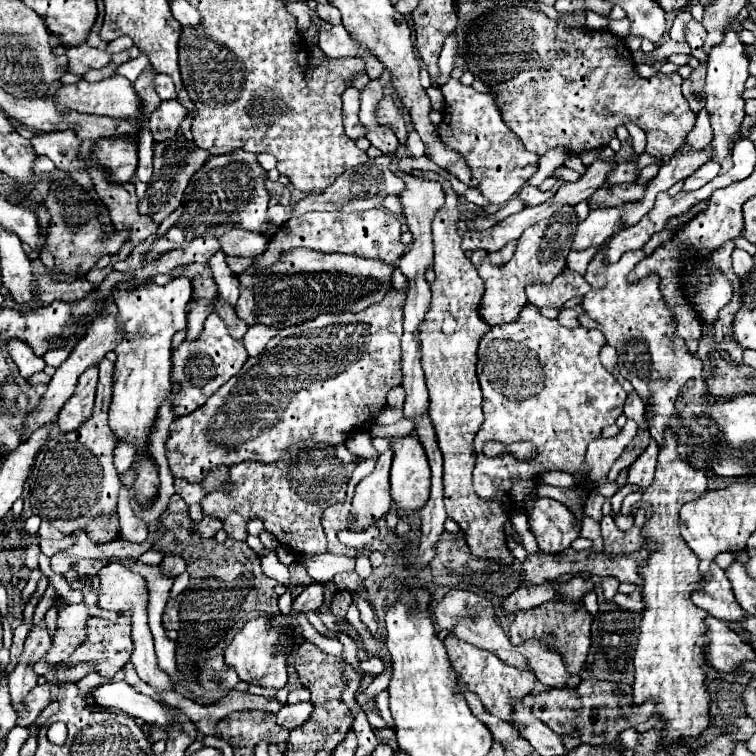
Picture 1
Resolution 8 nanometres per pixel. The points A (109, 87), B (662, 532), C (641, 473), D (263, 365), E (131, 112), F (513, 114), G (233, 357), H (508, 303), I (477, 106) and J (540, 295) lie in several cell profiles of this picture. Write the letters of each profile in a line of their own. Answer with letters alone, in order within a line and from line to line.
A E
B
C
D
F
G
H
I
J

